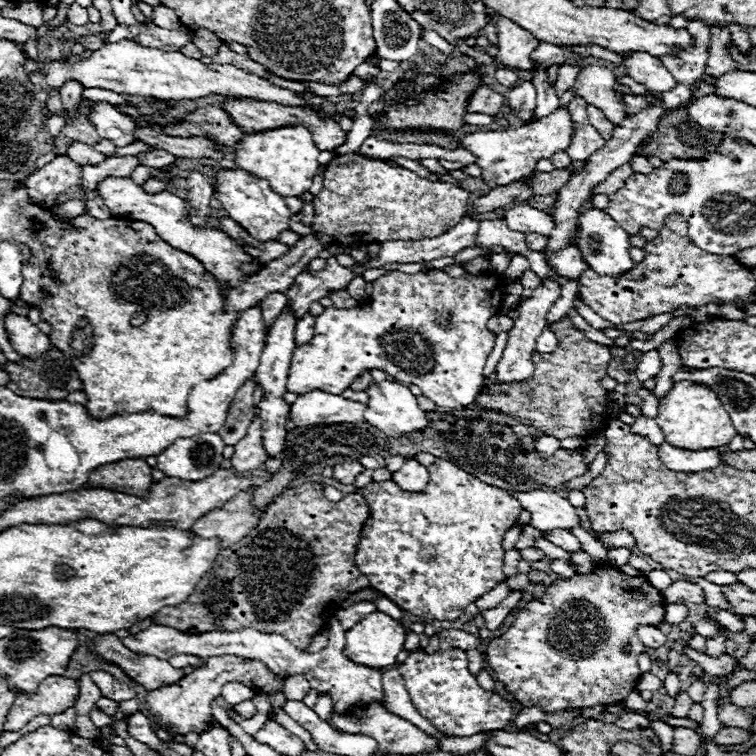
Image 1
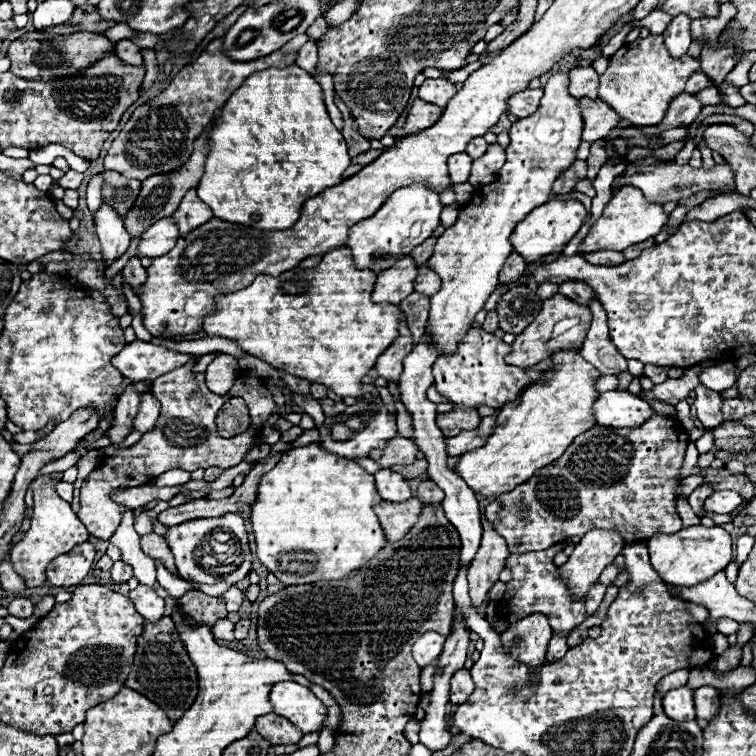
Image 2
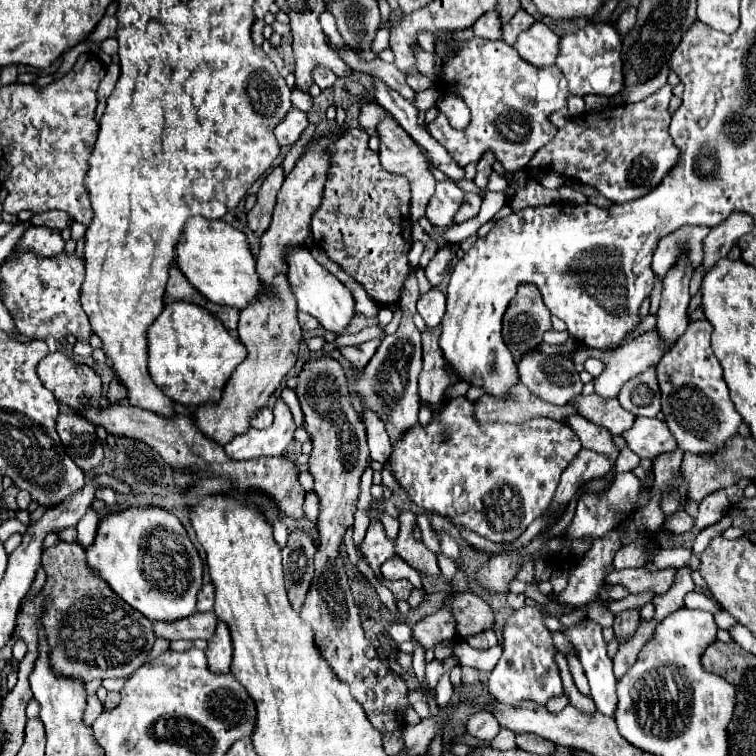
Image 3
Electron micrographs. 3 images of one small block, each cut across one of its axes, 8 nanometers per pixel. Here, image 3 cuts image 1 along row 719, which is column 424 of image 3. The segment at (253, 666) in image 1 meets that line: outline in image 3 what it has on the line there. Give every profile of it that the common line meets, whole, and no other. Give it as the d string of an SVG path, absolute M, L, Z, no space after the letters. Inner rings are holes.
M388 118L382 120L382 124L378 124L378 136L380 136L380 162L382 166L392 172L392 174L402 174L408 178L410 188L412 188L412 204L410 204L410 214L412 218L420 218L426 212L426 206L430 202L430 198L434 196L434 176L430 172L430 162L424 156L424 152L420 150L418 144L414 144L414 140L410 140L410 136L406 136L406 132L402 128L398 128L398 122Z

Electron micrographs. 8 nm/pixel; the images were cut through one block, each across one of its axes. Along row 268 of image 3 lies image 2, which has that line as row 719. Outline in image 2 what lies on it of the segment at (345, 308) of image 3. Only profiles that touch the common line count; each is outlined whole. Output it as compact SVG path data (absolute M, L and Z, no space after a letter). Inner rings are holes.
M278 682L270 692L270 702L274 712L288 718L300 732L310 734L324 730L328 710L306 686L296 682Z

